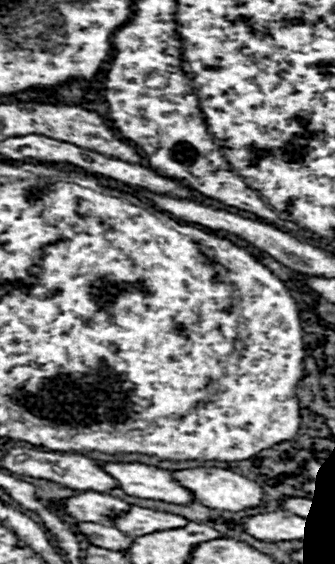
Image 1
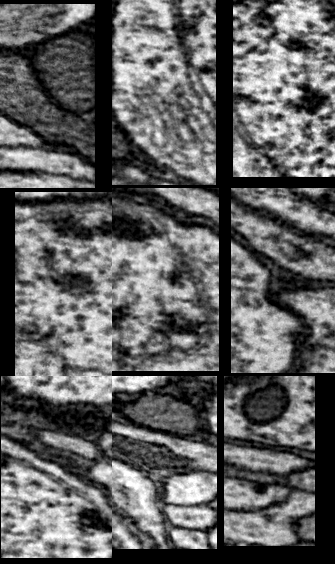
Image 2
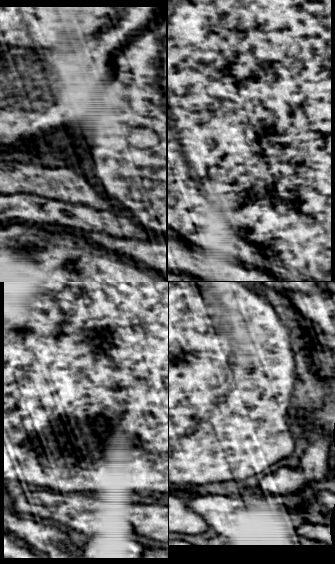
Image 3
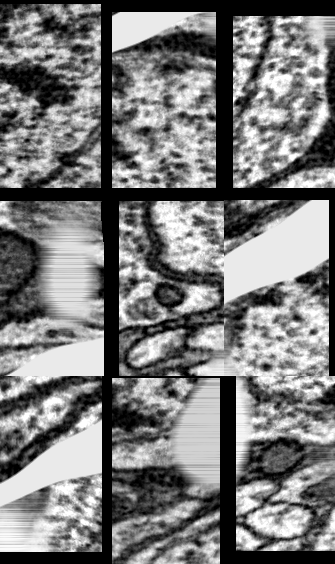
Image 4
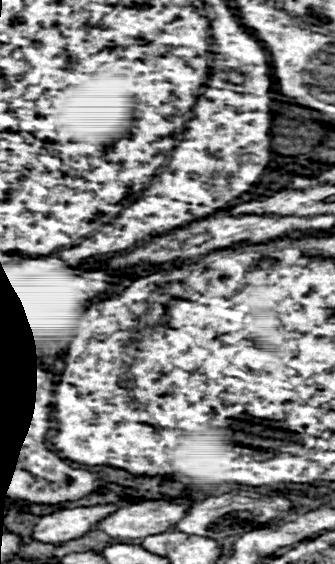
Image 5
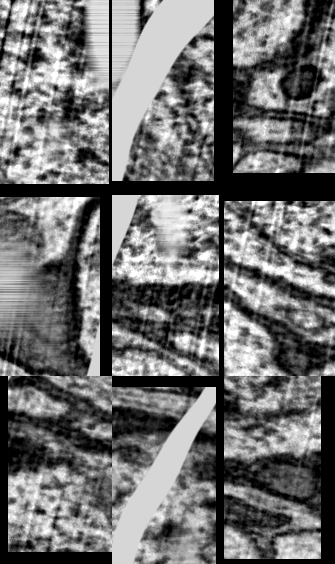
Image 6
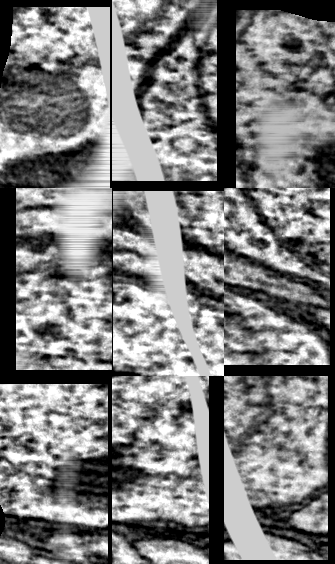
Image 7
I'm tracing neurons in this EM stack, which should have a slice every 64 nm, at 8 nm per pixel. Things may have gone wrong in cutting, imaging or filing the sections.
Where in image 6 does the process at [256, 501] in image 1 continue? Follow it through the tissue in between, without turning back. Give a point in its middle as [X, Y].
[334, 145]

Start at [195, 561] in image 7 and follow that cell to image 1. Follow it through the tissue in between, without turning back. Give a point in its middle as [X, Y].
[142, 481]

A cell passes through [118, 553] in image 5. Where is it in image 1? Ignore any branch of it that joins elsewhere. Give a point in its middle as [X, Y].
[139, 522]

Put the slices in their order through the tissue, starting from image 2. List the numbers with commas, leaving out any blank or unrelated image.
2, 6, 4, 5, 7, 3, 1

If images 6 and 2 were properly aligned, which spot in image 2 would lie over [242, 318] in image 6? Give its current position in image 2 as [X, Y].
[250, 255]

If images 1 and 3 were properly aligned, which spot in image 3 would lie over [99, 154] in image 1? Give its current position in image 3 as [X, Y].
[88, 210]

